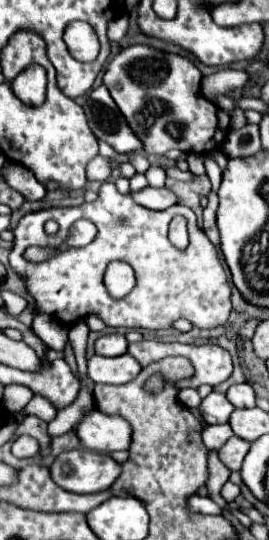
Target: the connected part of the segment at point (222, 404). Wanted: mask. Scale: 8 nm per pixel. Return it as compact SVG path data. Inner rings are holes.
M210 392L202 404L200 404L200 414L206 424L224 424L228 422L230 414L234 412L234 406L228 402L228 398L222 392Z

